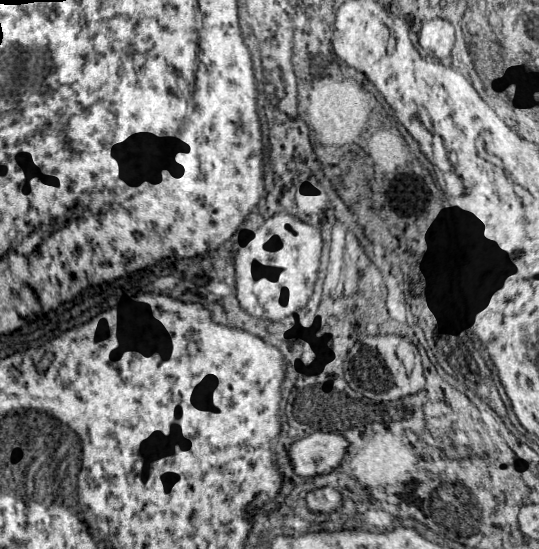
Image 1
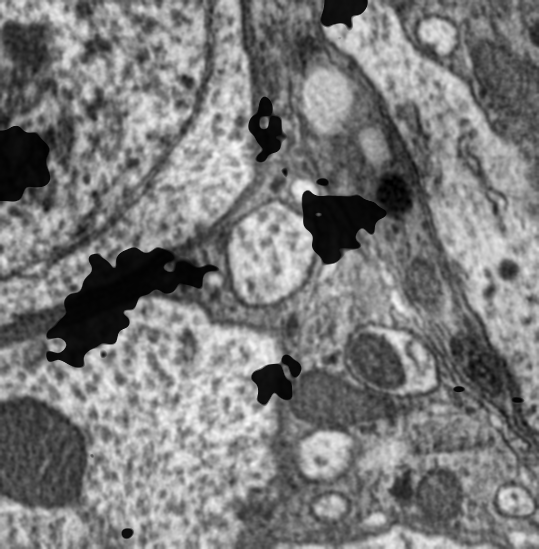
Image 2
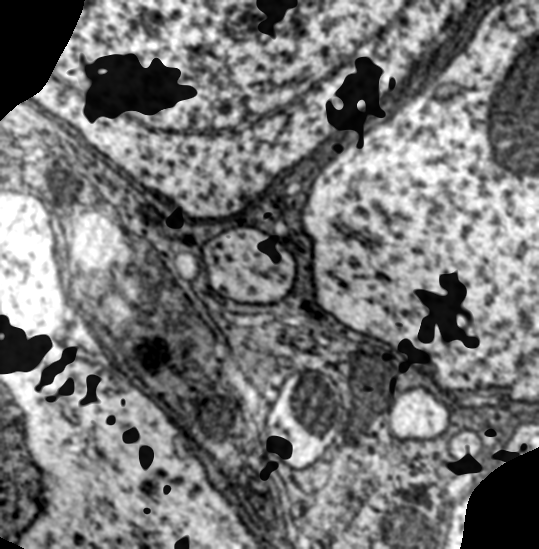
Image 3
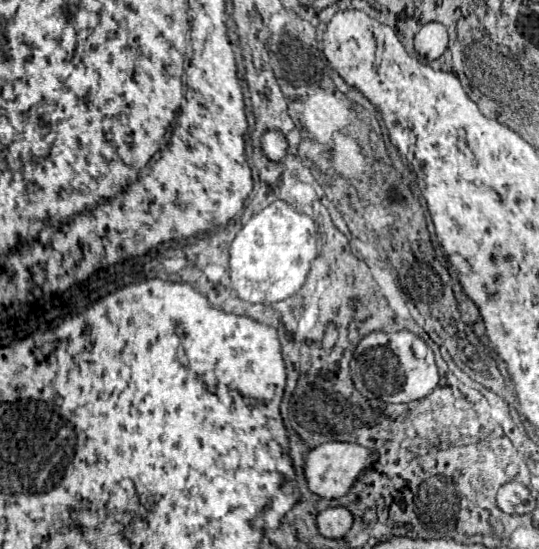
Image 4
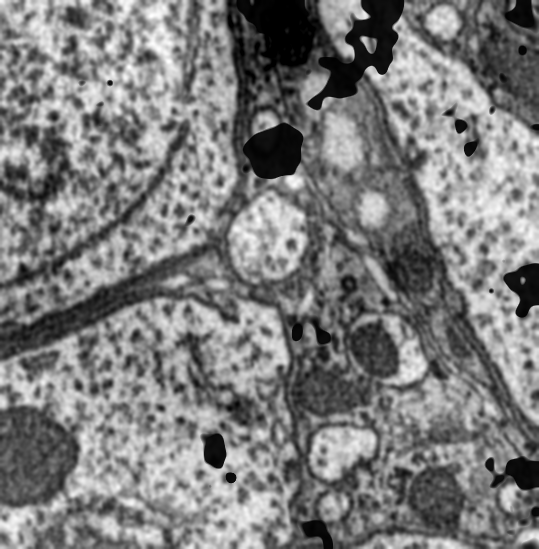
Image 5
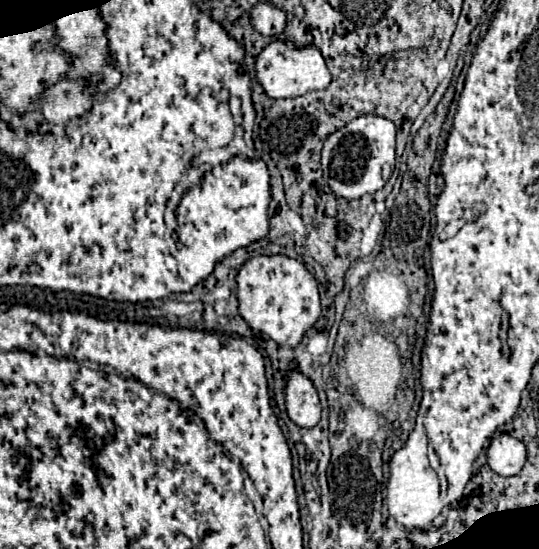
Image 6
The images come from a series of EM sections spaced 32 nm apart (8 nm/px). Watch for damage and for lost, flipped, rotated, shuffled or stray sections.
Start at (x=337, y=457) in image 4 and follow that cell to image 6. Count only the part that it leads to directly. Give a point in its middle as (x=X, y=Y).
(x=284, y=71)

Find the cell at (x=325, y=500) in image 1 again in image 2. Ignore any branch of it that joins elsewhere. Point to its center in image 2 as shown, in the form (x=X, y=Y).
(x=332, y=508)

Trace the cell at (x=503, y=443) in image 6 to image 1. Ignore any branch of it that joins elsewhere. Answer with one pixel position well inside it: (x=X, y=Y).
(x=439, y=37)

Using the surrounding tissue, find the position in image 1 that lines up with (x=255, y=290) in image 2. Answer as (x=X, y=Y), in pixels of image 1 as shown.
(x=260, y=302)

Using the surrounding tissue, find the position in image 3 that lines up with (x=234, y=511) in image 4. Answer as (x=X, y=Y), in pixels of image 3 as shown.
(x=503, y=372)

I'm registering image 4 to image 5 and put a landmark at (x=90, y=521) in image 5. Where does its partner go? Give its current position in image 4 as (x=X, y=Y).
(x=88, y=507)

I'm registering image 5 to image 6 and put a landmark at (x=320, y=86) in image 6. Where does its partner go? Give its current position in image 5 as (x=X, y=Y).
(x=367, y=429)

